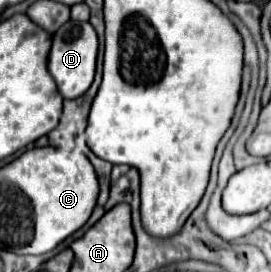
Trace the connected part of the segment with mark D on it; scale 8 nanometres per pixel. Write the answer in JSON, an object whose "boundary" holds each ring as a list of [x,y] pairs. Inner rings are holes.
{"boundary":[[[67,21],[63,27],[57,29],[57,33],[53,35],[47,67],[63,99],[77,99],[91,87],[95,75],[95,59],[97,59],[97,33],[89,21],[87,23]]]}

